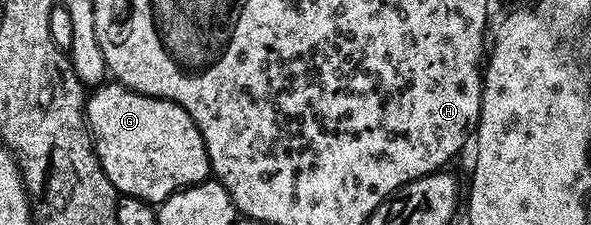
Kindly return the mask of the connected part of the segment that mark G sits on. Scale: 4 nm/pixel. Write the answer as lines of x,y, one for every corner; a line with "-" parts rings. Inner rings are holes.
104,82
92,92
95,93
92,96
90,93
85,100
87,127
99,165
105,170
109,182
113,182
116,193
136,196
157,206
173,193
200,184
211,176
211,163
207,157
205,142
201,138
201,130
197,130
191,115
179,104
156,96
143,96
118,82

